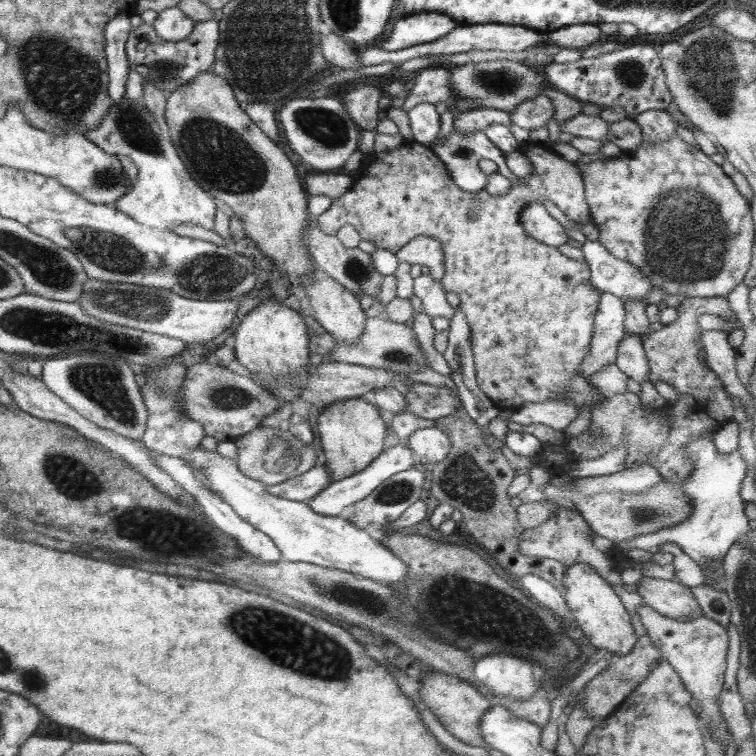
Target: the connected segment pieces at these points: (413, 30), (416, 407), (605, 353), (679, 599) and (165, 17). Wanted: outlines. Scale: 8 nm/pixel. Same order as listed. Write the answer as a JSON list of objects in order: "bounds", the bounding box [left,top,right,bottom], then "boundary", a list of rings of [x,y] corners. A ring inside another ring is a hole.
[{"bounds":[373,11,458,51],"boundary":[[[422,11],[409,14],[398,19],[392,31],[384,34],[382,40],[373,46],[392,51],[425,42],[434,42],[446,36],[457,25],[458,23],[451,16],[441,12]]]},{"bounds":[404,383,461,421],"boundary":[[[412,383],[410,390],[404,396],[405,410],[428,420],[436,421],[450,416],[461,408],[459,394],[449,388],[448,384],[437,387],[425,383]]]},{"bounds":[579,293,628,377],"boundary":[[[602,293],[600,295],[598,310],[595,314],[594,325],[596,325],[596,332],[592,338],[591,347],[588,354],[583,358],[579,366],[579,375],[589,377],[598,369],[601,369],[607,364],[615,364],[616,350],[618,350],[618,343],[622,338],[628,334],[626,327],[624,327],[625,308],[624,303],[620,297],[612,293]]]},{"bounds":[636,575,703,619],"boundary":[[[642,575],[636,586],[643,602],[668,618],[688,616],[694,619],[703,615],[691,590],[676,580],[654,579]]]},{"bounds":[151,6,195,42],"boundary":[[[176,6],[157,13],[151,25],[161,39],[176,42],[184,40],[193,31],[195,22]]]}]

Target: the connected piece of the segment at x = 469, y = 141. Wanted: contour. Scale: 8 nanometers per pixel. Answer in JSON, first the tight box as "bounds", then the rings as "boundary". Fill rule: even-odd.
{"bounds":[429,128,506,193],"boundary":[[[454,128],[452,133],[446,137],[446,141],[437,143],[435,140],[429,148],[431,148],[436,153],[436,156],[445,164],[446,170],[456,183],[456,186],[464,191],[468,191],[468,193],[476,193],[486,187],[487,175],[478,167],[478,160],[481,158],[493,160],[500,166],[500,170],[504,170],[506,153],[492,144],[492,141],[485,135],[484,130],[463,134],[463,132],[457,132]]]}

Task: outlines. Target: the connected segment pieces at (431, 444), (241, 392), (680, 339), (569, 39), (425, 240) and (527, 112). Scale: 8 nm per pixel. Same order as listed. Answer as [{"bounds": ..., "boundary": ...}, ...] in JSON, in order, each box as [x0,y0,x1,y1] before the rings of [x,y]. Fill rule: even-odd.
[{"bounds":[405,426,451,467],"boundary":[[[438,426],[417,429],[405,442],[422,467],[441,462],[448,456],[451,448],[451,440]]]},{"bounds":[181,360,283,442],"boundary":[[[207,360],[187,367],[181,394],[187,415],[204,427],[206,436],[215,437],[217,442],[234,441],[254,430],[263,418],[276,412],[283,403],[274,393],[255,380]]]},{"bounds":[641,296,736,484],"boundary":[[[717,296],[686,297],[679,307],[674,309],[677,310],[678,318],[675,318],[673,323],[652,332],[650,336],[646,336],[641,343],[650,367],[647,380],[653,384],[662,380],[680,392],[678,400],[674,403],[667,402],[662,407],[645,406],[646,410],[657,410],[669,426],[666,444],[647,460],[647,464],[652,466],[665,480],[682,484],[691,476],[695,460],[690,458],[681,446],[705,432],[715,432],[721,423],[733,420],[734,416],[733,402],[726,392],[723,380],[706,362],[706,352],[700,340],[701,328],[696,320],[700,314],[735,318],[736,313],[730,309],[726,297]]]},{"bounds":[549,24,604,49],"boundary":[[[572,24],[553,30],[549,34],[552,44],[568,49],[588,48],[592,43],[604,39],[603,33],[594,24]]]},{"bounds":[395,236,444,280],"boundary":[[[416,236],[416,238],[407,241],[407,243],[395,254],[398,262],[406,262],[411,266],[414,264],[426,266],[430,269],[430,275],[436,280],[441,280],[444,276],[444,254],[440,241],[428,236]]]},{"bounds":[509,94,554,132],"boundary":[[[541,94],[519,104],[509,115],[514,125],[529,132],[547,126],[547,122],[553,119],[554,111],[554,103]]]}]

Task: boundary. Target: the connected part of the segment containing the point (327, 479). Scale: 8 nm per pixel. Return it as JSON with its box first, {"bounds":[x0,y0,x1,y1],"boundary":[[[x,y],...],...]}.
{"bounds":[265,464,332,501],"boundary":[[[323,464],[320,467],[314,466],[310,471],[288,479],[286,482],[265,485],[265,489],[274,496],[307,501],[332,482],[331,474],[326,469],[326,464]]]}

